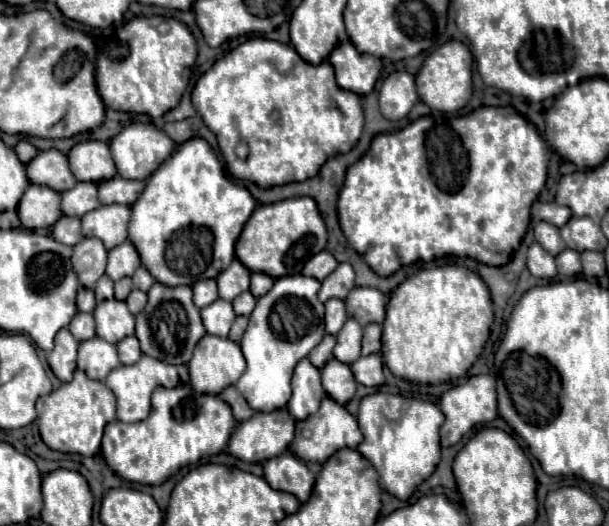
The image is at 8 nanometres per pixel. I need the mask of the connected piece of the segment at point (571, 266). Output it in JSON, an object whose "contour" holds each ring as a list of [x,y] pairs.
{"contour":[[[573,249],[561,251],[555,257],[555,261],[557,261],[559,273],[565,275],[565,277],[575,277],[575,275],[581,273],[581,255],[577,251],[573,251]]]}

